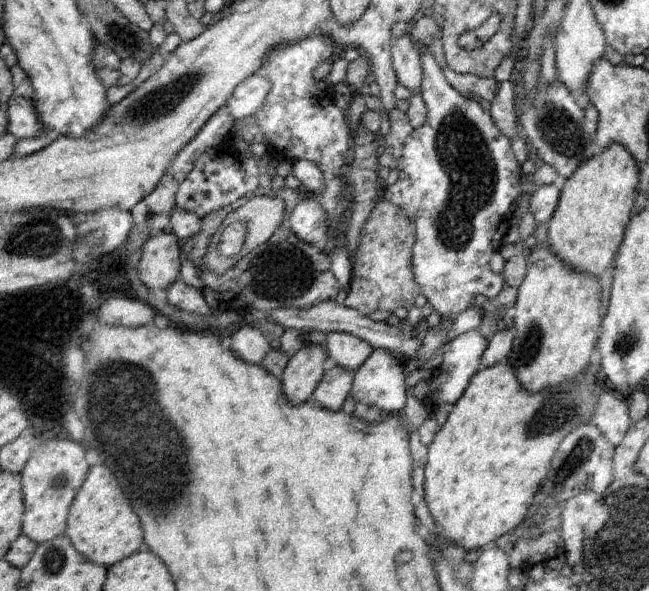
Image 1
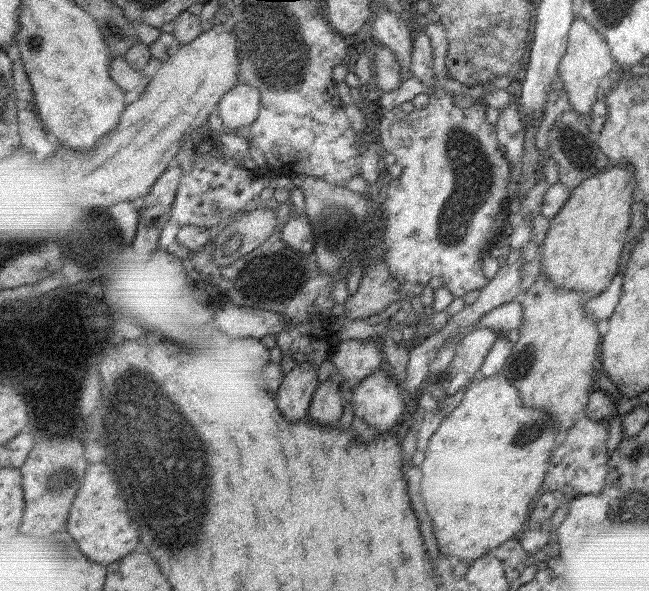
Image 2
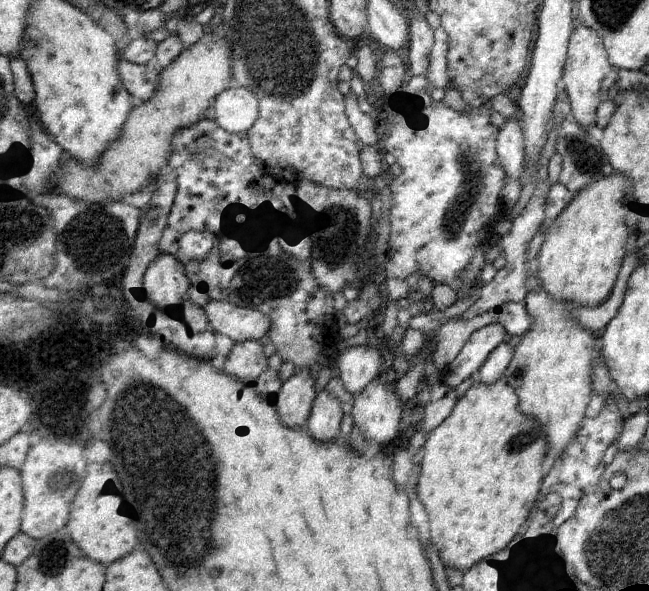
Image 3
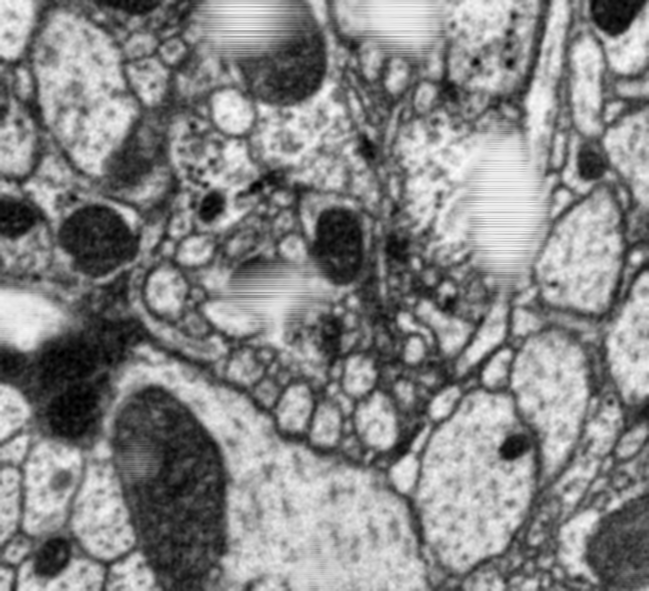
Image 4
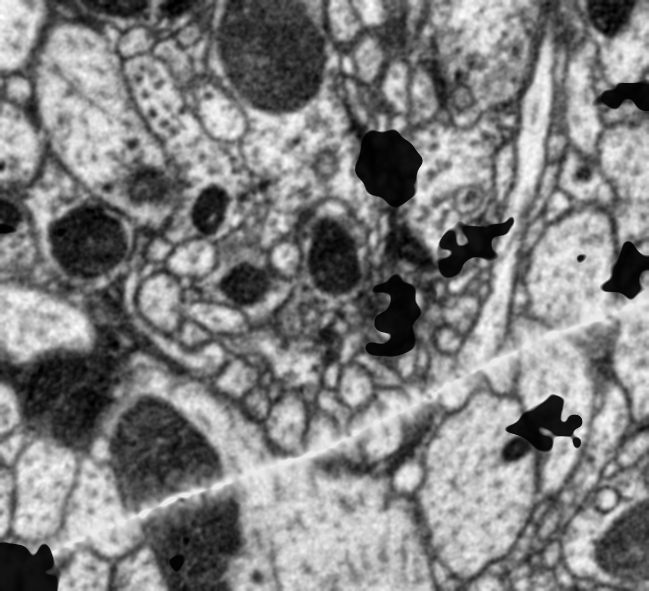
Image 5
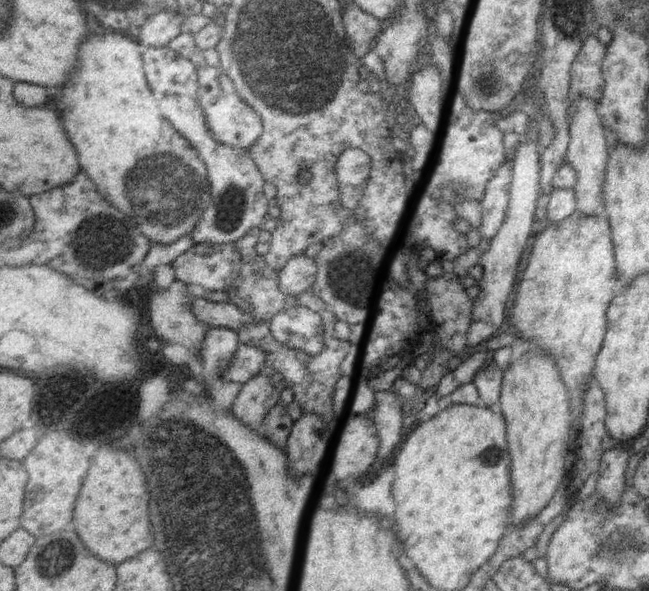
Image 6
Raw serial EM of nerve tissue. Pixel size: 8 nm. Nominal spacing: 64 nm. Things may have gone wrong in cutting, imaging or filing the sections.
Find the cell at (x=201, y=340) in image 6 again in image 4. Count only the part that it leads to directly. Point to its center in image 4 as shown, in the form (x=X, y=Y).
(x=167, y=291)

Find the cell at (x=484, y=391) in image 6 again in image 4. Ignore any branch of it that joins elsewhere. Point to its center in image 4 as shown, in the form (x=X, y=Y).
(x=496, y=375)

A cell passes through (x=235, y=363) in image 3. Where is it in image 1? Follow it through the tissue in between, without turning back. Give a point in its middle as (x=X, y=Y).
(x=250, y=344)

